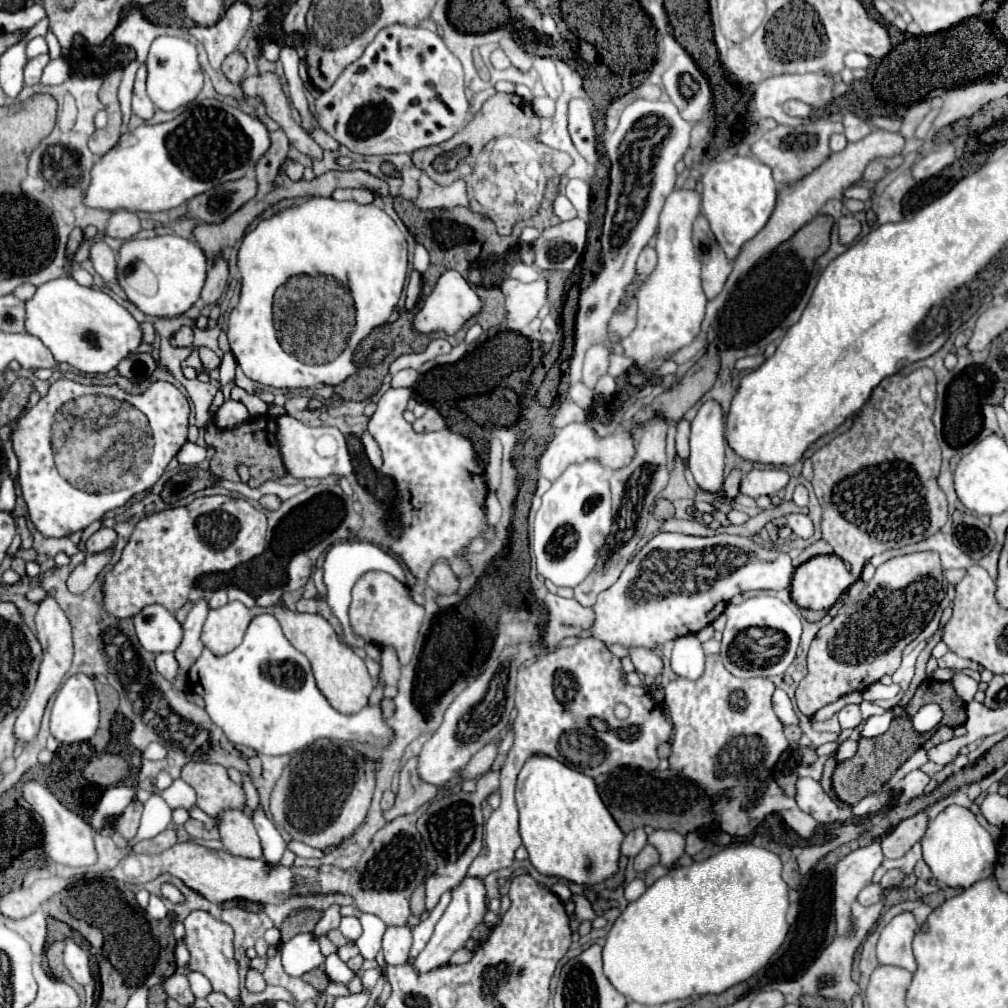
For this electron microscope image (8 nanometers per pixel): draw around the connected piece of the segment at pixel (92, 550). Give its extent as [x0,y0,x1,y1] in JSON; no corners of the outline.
[86,528,116,554]

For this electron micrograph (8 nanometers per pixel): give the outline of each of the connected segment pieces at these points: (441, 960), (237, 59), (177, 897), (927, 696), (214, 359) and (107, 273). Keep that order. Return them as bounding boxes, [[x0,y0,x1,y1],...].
[[412,876,486,972],[222,52,246,82],[162,884,184,904],[908,680,966,726],[198,348,220,370],[90,240,116,286]]

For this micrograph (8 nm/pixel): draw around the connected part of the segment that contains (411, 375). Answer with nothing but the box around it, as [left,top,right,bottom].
[392,370,418,388]

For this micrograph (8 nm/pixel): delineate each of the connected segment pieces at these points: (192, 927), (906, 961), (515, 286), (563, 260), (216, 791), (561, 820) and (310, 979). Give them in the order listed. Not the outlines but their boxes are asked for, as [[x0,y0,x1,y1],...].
[[184,910,240,1002],[876,912,918,972],[500,276,548,332],[534,218,588,272],[180,762,246,818],[516,756,624,886],[304,970,330,992]]

